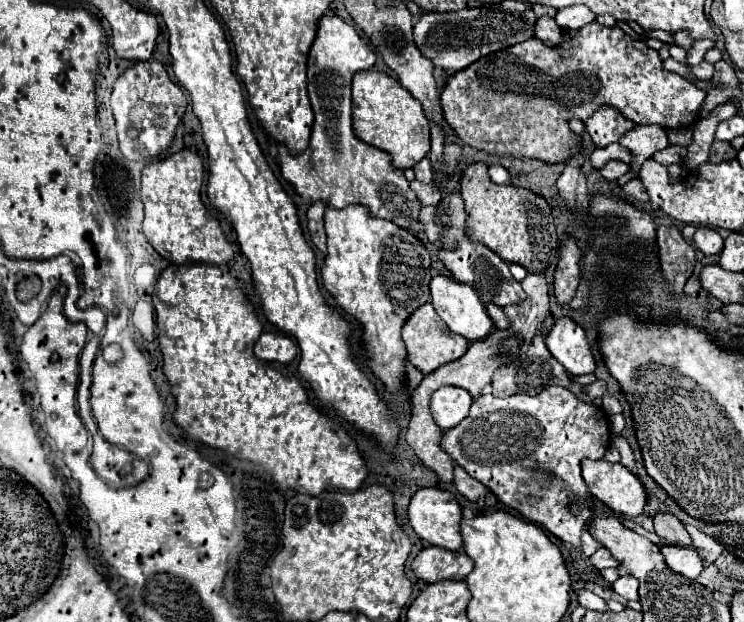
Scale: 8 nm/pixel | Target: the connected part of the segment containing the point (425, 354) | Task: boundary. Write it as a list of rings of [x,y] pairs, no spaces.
[[[424,304],[424,306],[416,308],[408,316],[408,322],[404,324],[404,330],[402,330],[402,342],[406,346],[408,360],[418,370],[422,370],[422,374],[428,374],[428,372],[436,370],[438,366],[460,358],[468,350],[468,340],[464,336],[460,336],[460,334],[452,334],[448,330],[448,326],[436,314],[436,310],[432,308],[432,304]]]

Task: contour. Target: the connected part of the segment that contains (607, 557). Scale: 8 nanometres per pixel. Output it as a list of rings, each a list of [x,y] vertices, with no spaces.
[[[600,548],[594,556],[590,556],[590,562],[598,568],[598,570],[604,570],[604,568],[610,568],[610,566],[620,566],[620,562],[616,558],[612,558],[612,554],[606,550],[606,548]]]

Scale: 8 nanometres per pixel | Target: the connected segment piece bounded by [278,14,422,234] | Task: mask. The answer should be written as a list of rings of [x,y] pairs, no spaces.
[[[324,14],[318,20],[318,32],[316,38],[310,46],[308,52],[308,94],[310,94],[310,104],[314,110],[314,124],[312,124],[312,134],[310,134],[310,144],[308,150],[300,154],[292,154],[284,144],[278,148],[278,162],[282,176],[294,184],[296,192],[306,198],[306,200],[322,200],[326,204],[332,204],[334,208],[344,208],[348,204],[364,204],[370,208],[370,212],[378,218],[392,220],[394,224],[410,230],[412,234],[420,234],[418,226],[418,212],[420,212],[420,202],[416,200],[414,192],[408,186],[408,180],[404,178],[402,170],[396,170],[390,164],[390,156],[384,150],[378,150],[366,142],[362,142],[352,128],[352,90],[350,82],[352,76],[360,70],[372,68],[376,62],[376,54],[362,42],[358,32],[344,22],[336,14]]]

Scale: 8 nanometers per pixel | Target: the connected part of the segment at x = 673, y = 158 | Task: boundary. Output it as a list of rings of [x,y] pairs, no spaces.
[[[668,146],[660,152],[656,152],[652,158],[658,158],[658,162],[662,162],[662,164],[680,164],[686,158],[686,150],[680,146]]]

